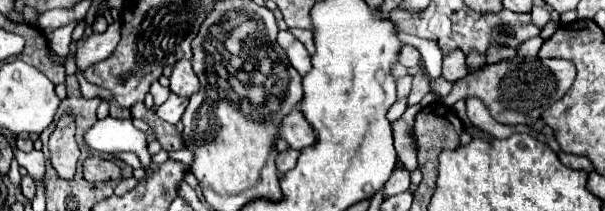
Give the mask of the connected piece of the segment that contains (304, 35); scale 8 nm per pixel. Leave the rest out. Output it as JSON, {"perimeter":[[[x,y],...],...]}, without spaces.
{"perimeter":[[[291,28],[289,30],[293,36],[297,36],[303,44],[305,44],[305,48],[309,50],[309,54],[313,54],[315,52],[315,46],[313,46],[313,36],[311,36],[311,32],[309,30],[301,30],[301,28]]]}

